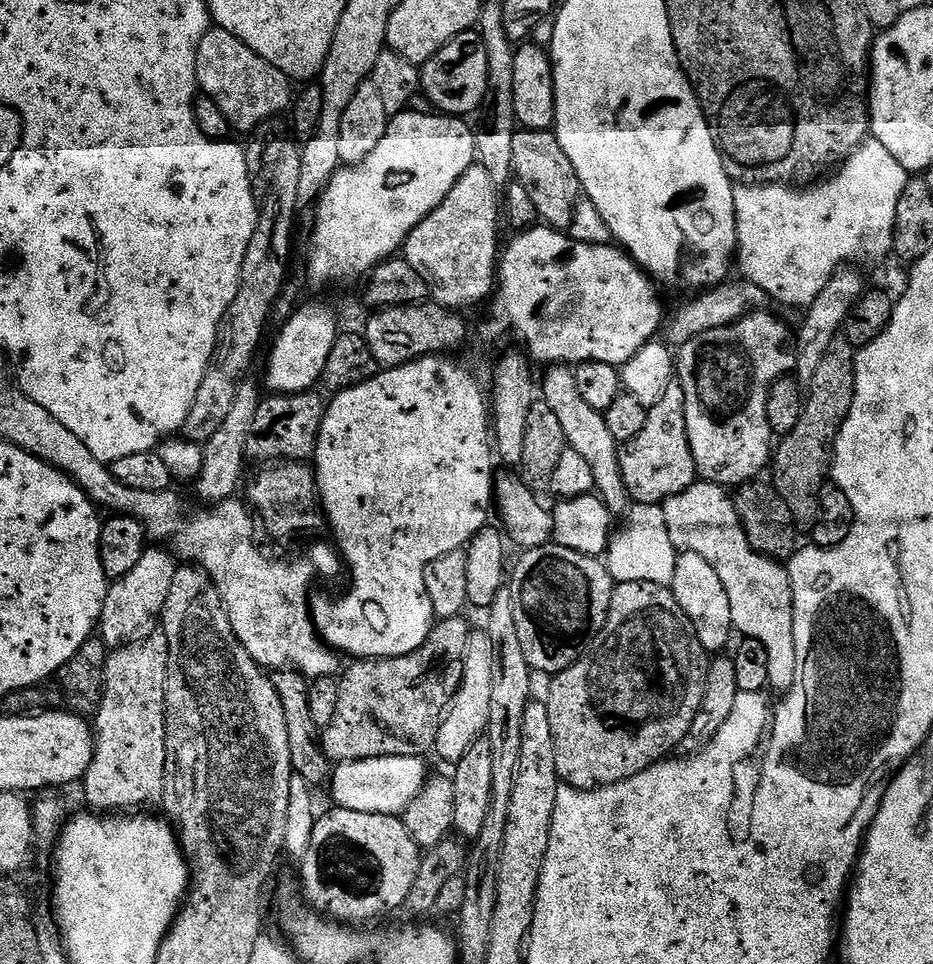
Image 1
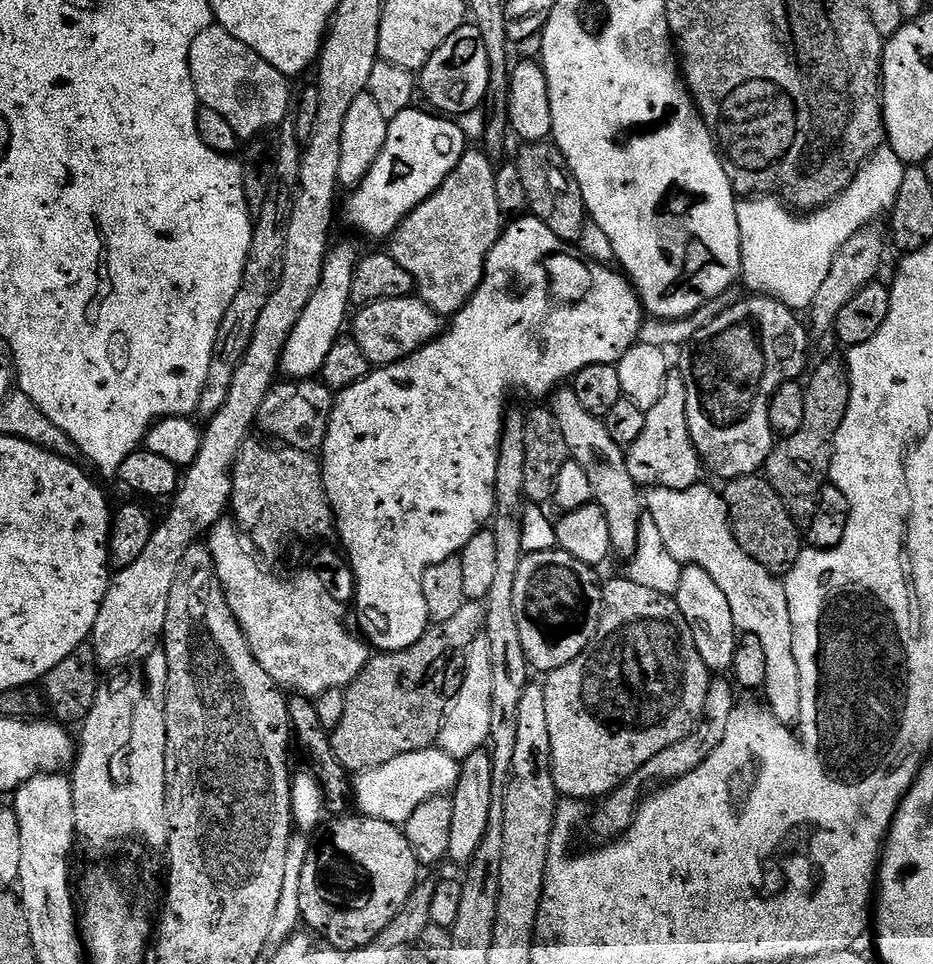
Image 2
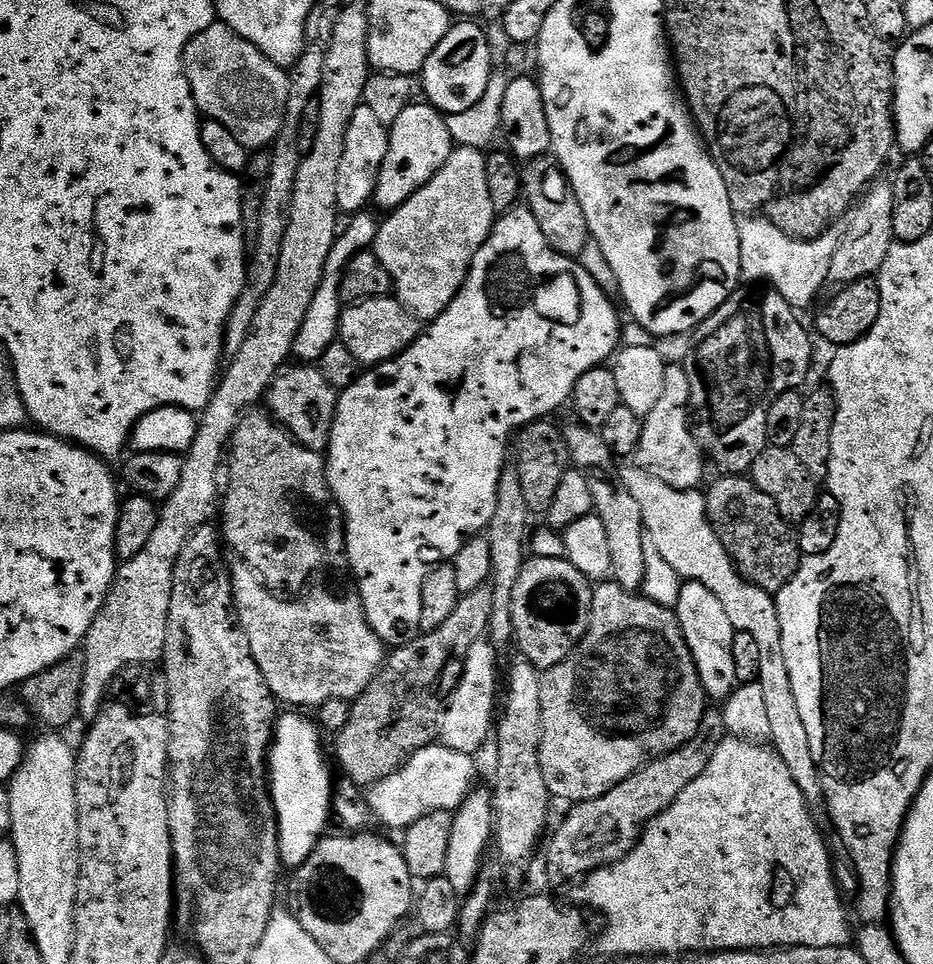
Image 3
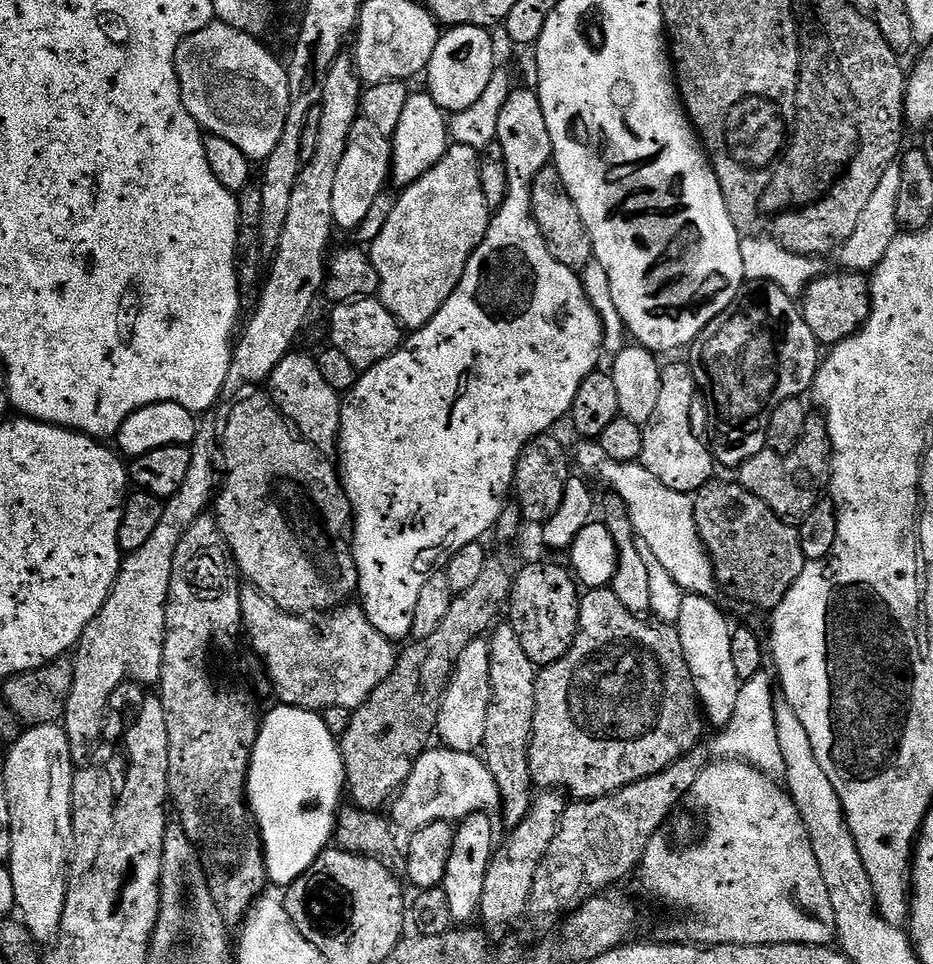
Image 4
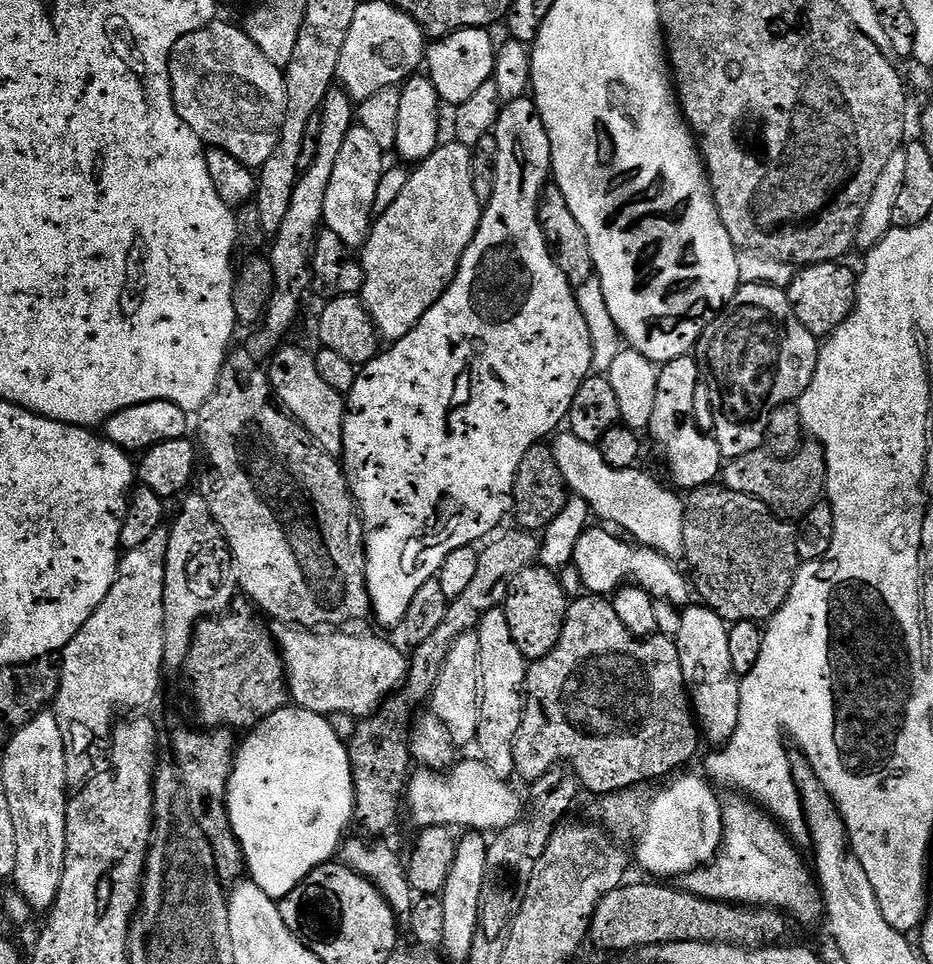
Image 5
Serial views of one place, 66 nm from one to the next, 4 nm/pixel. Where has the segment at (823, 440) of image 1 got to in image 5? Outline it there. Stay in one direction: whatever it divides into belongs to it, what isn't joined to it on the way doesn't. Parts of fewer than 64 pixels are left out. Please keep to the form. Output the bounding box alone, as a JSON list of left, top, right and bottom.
[722,442,828,522]

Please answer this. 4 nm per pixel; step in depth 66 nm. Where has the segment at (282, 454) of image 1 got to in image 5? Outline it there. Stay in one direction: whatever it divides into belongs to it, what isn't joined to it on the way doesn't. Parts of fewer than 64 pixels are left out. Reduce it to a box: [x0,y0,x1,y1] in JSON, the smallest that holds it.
[266,342,346,457]

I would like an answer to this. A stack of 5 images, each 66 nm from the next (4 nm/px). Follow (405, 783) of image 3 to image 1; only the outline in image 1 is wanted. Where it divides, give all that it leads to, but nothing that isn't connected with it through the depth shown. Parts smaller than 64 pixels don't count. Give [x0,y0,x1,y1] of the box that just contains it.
[330,755,428,815]

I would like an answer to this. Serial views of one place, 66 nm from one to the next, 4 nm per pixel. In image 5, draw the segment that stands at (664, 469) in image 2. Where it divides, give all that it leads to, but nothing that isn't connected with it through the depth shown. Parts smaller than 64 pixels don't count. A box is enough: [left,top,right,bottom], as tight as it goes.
[646,355,722,489]

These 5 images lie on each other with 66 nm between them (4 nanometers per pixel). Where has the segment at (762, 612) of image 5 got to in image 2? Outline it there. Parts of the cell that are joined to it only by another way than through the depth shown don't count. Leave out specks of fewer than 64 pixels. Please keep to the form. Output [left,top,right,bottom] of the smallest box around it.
[722,474,804,575]

